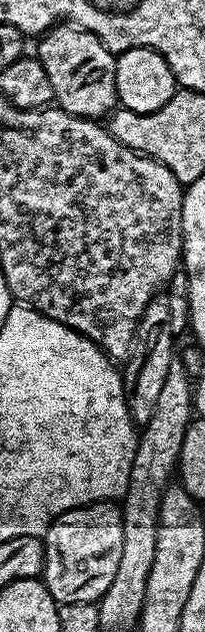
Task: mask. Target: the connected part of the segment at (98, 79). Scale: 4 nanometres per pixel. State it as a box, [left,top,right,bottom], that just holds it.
[35,22,117,120]

